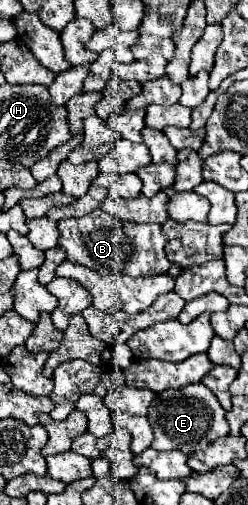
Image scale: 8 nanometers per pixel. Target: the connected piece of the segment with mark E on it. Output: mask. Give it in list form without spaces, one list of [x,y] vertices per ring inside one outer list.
[[[201,382],[187,384],[185,388],[177,388],[177,390],[169,388],[157,394],[149,406],[147,418],[155,432],[155,440],[151,444],[153,450],[181,450],[185,456],[191,456],[199,450],[205,450],[209,442],[229,436],[225,410],[221,408],[213,392],[205,388]]]

